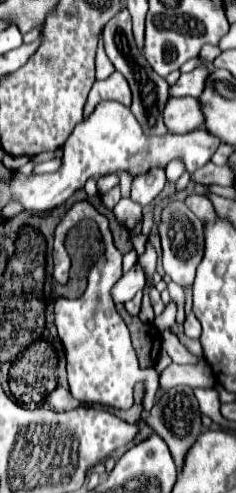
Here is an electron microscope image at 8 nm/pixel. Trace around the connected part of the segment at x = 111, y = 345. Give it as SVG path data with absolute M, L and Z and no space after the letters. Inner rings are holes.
M88 201L74 203L68 209L68 213L64 215L64 219L58 223L58 227L55 228L53 277L62 285L68 283L68 271L70 271L72 261L70 261L64 241L66 241L66 235L70 233L70 229L76 227L84 219L92 219L100 229L100 235L106 245L106 253L99 256L99 259L89 268L88 287L82 293L82 297L76 297L76 299L58 297L54 301L56 329L58 329L58 337L64 345L64 353L66 353L66 373L68 373L70 393L74 399L78 399L80 403L86 403L86 405L106 405L106 407L114 407L114 409L130 409L134 405L132 389L136 383L142 383L144 385L142 409L148 411L148 399L154 399L156 389L158 389L158 373L154 373L154 377L156 377L154 381L150 381L152 377L142 375L144 369L140 369L140 365L138 365L134 347L130 343L128 327L122 321L122 317L118 315L118 311L114 309L110 291L116 285L116 281L122 277L122 257L124 255L116 249L114 241L112 241L108 219L102 213L98 213Z

